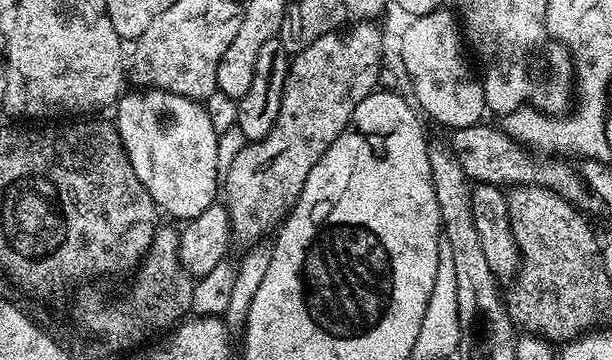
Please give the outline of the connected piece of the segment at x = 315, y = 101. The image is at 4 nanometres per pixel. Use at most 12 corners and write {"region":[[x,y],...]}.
{"region":[[373,20],[292,55],[279,117],[223,174],[232,237],[260,243],[378,89]]}

